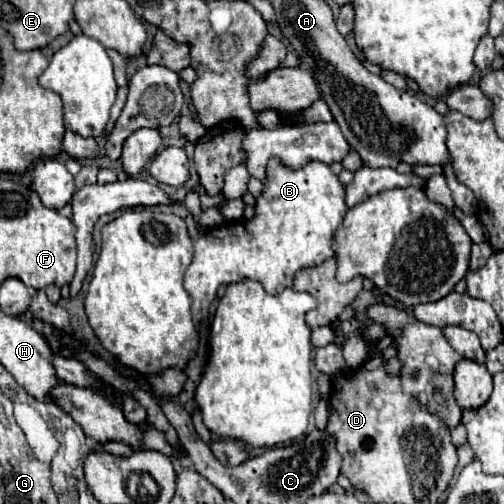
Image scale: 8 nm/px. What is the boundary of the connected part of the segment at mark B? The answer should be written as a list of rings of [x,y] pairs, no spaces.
[[[271,158],[267,164],[265,186],[263,194],[255,200],[255,214],[251,220],[227,222],[211,232],[211,236],[205,236],[203,232],[193,242],[195,254],[185,272],[185,290],[193,300],[191,314],[195,324],[207,318],[209,304],[219,286],[257,280],[267,294],[275,296],[293,286],[293,278],[299,270],[319,266],[333,256],[333,232],[347,212],[345,190],[337,174],[319,160],[311,160],[301,168],[289,168],[281,160]]]

